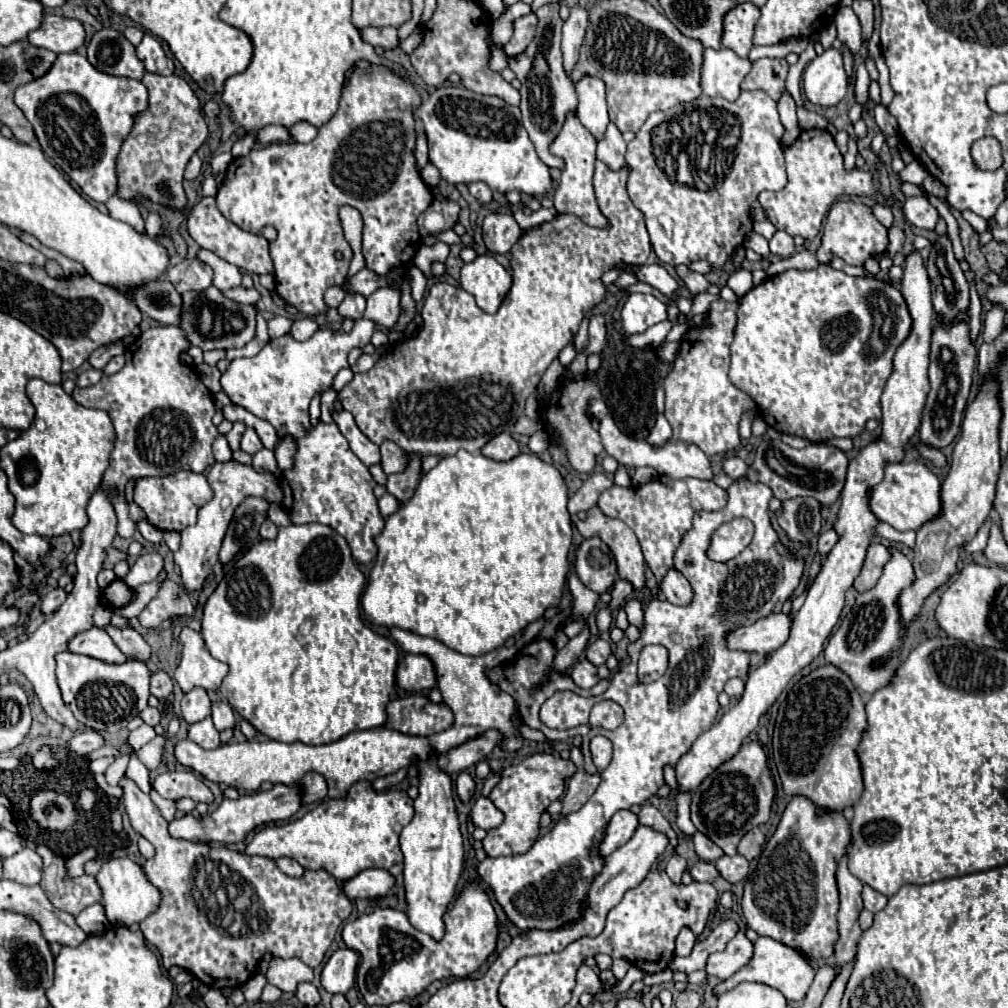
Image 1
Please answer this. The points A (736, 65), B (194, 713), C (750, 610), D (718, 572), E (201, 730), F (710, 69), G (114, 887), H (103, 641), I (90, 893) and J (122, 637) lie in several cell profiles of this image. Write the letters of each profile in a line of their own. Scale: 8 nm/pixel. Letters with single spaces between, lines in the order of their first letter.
A F
B
C D
E
G
H
I
J

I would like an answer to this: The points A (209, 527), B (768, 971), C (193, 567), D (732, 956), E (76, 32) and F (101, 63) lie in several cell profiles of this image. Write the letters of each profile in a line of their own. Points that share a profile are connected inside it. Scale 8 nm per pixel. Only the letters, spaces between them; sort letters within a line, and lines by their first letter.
A C
B
D
E
F

